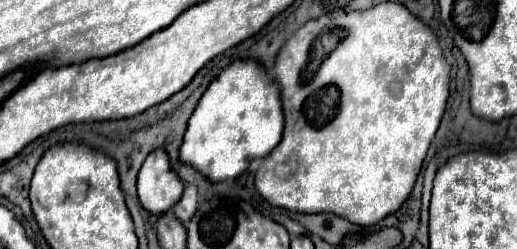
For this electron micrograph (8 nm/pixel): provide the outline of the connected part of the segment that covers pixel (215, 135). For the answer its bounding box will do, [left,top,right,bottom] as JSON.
[180,58,284,182]

